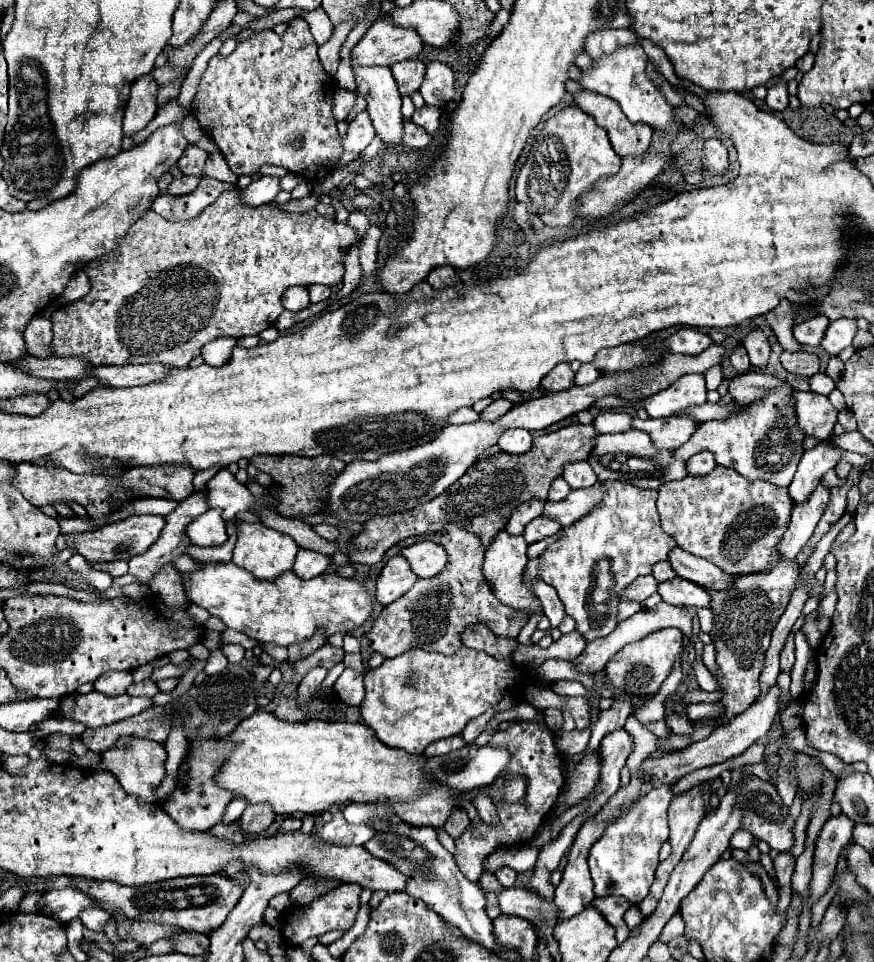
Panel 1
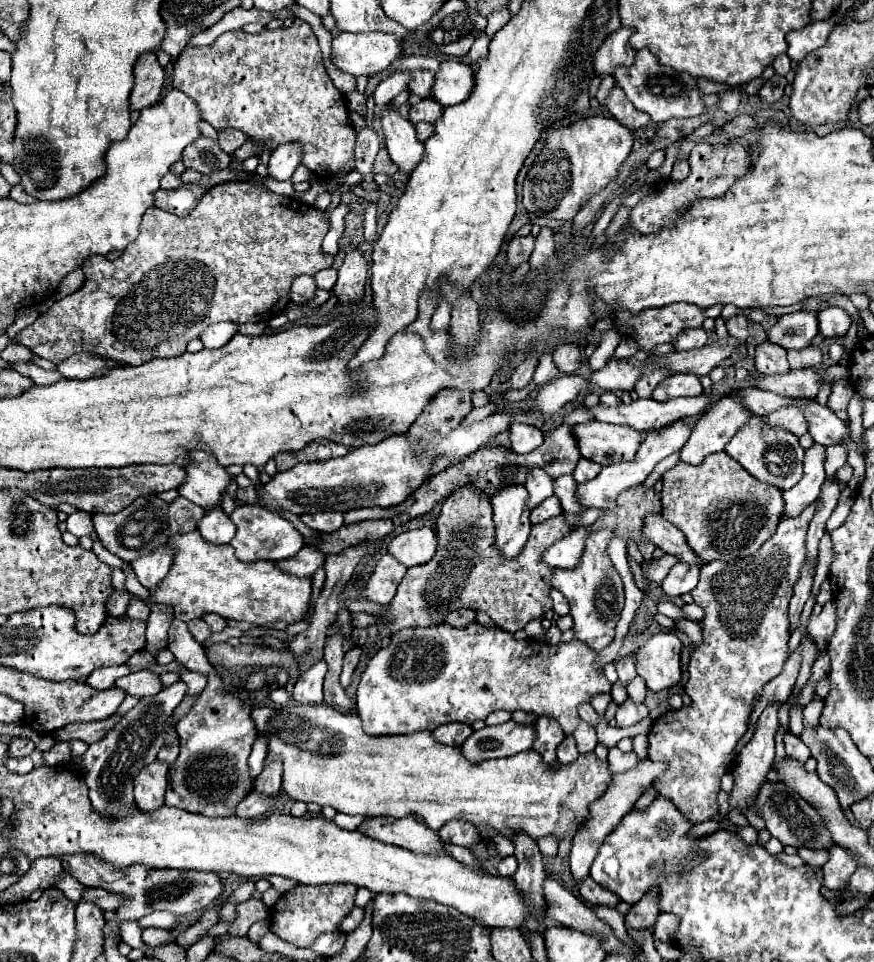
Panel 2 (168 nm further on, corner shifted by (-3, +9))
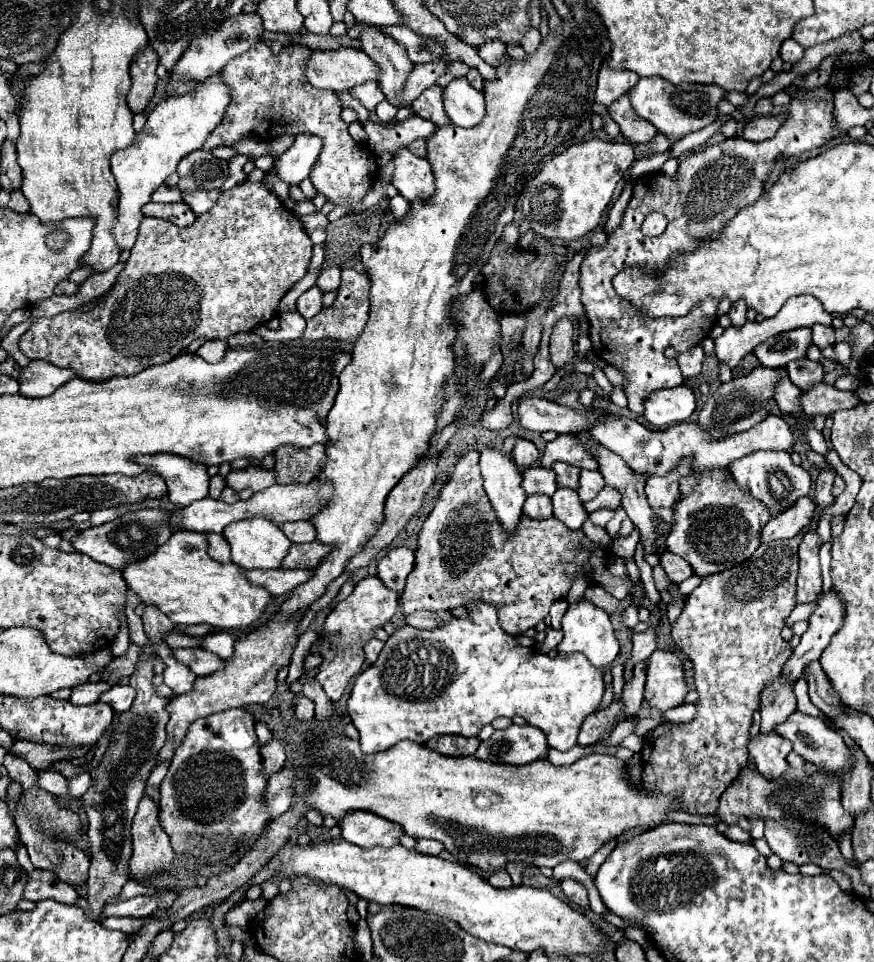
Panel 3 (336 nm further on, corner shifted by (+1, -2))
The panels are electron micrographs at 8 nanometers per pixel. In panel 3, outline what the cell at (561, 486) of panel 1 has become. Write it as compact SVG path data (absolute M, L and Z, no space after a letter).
M558 489L552 495L554 505L554 517L560 519L570 529L582 529L584 521L588 519L588 513L574 489Z

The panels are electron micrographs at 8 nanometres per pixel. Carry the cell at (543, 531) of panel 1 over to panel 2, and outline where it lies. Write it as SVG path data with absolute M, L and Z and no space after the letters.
M550 496L548 500L540 502L540 504L532 510L530 520L532 520L532 524L540 524L540 522L544 522L544 520L548 520L548 518L552 518L552 516L560 516L560 514L562 514L560 500L558 500L556 496Z

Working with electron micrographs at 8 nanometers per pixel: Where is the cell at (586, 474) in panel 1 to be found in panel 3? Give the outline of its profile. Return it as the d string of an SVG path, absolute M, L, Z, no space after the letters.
M580 471L580 489L578 489L578 495L580 495L582 503L594 499L596 493L602 487L604 487L604 477L600 475L600 471Z

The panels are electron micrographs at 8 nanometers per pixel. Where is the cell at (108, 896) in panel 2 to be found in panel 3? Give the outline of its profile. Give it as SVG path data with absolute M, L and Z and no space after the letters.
M138 895L104 907L106 917L150 917L160 903L160 895Z

